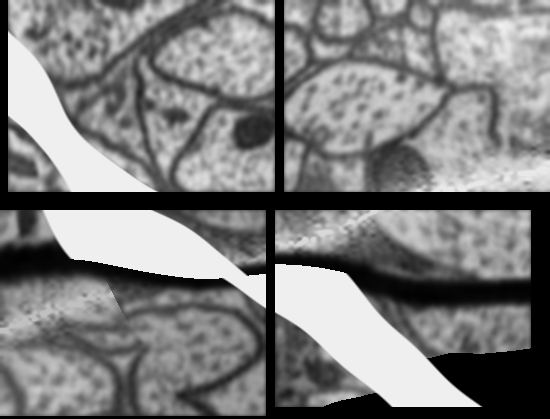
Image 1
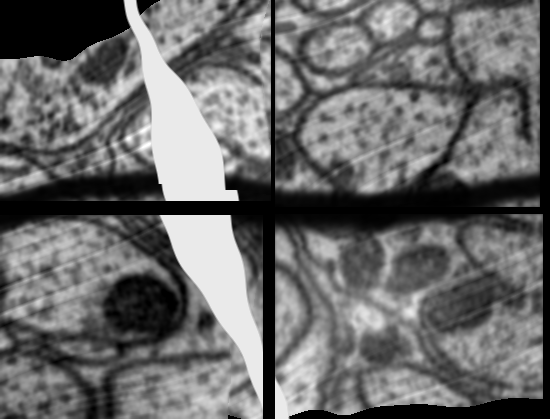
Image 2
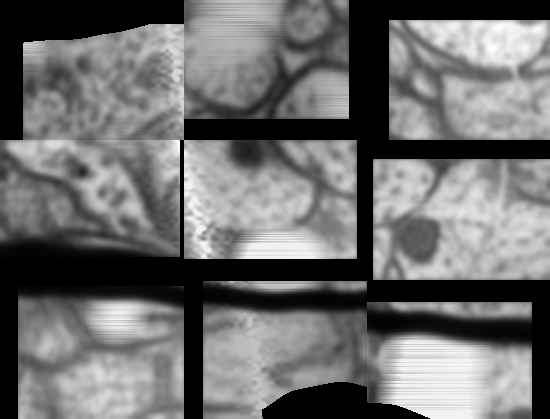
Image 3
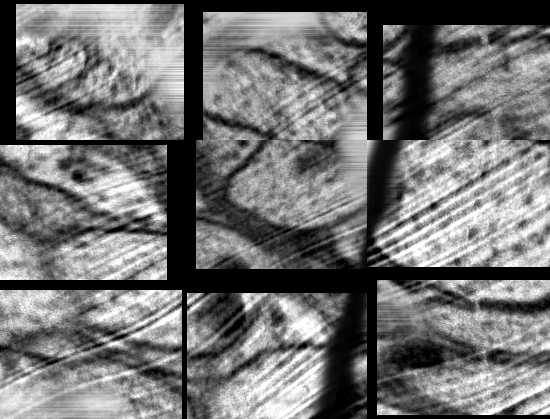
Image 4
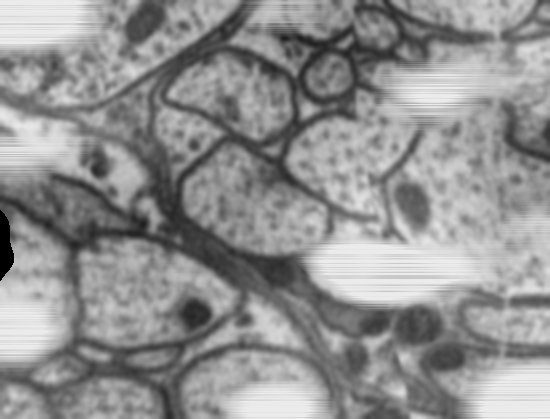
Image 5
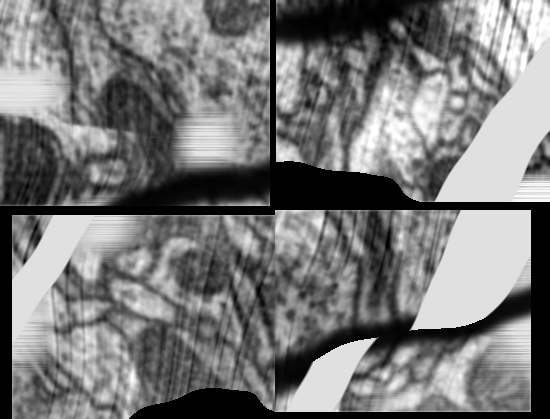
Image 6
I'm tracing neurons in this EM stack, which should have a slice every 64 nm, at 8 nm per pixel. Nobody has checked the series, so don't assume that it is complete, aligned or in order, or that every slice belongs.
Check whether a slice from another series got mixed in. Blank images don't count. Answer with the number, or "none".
6

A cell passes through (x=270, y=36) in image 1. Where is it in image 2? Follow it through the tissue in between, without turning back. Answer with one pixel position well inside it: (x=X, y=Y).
(x=256, y=120)

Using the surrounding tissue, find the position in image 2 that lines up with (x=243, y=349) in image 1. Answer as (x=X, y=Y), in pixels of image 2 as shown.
(x=280, y=325)

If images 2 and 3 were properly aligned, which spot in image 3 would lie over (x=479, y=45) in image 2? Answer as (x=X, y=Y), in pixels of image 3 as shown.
(x=465, y=118)

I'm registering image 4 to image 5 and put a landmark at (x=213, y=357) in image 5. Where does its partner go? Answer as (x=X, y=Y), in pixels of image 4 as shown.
(x=254, y=366)

